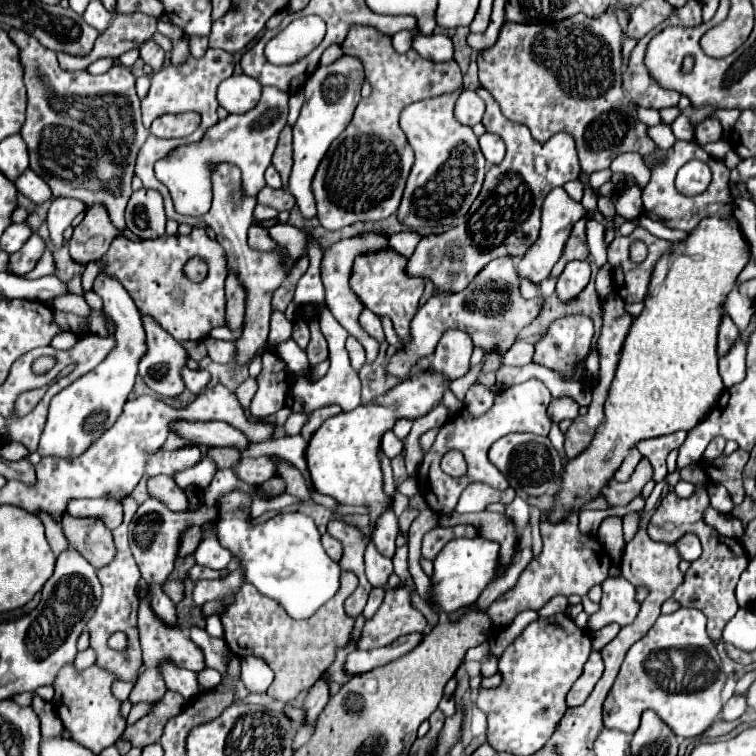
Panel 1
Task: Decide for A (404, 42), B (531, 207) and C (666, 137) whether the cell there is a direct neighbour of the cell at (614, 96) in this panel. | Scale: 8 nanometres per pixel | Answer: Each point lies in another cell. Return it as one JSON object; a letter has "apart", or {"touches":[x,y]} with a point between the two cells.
{"A":"apart","B":{"touches":[529,128]},"C":{"touches":[651,138]}}

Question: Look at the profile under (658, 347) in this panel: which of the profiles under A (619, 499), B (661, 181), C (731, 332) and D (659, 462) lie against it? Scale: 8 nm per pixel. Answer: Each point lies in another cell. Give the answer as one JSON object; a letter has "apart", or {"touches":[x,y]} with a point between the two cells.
{"A":{"touches":[605,485]},"B":{"touches":[708,217]},"C":{"touches":[717,337]},"D":{"touches":[660,435]}}

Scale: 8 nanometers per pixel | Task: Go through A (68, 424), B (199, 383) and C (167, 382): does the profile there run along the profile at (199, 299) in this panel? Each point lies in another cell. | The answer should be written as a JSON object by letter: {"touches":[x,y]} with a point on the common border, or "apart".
{"A":{"touches":[124,288]},"B":"apart","C":{"touches":[162,327]}}

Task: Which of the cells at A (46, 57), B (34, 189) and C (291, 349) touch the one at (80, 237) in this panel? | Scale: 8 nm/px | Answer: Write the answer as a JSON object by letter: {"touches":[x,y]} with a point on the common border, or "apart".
{"A":{"touches":[108,215]},"B":"apart","C":"apart"}

